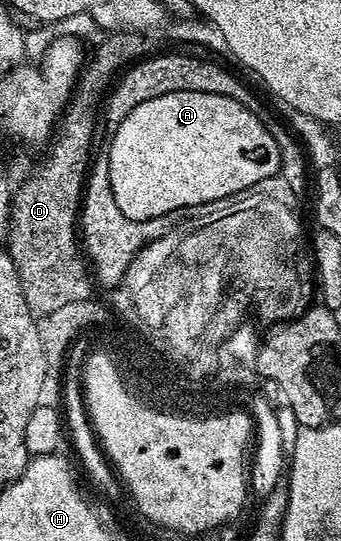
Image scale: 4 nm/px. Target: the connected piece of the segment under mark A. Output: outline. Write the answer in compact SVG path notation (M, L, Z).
M165 93L165 97L156 95L149 101L141 101L132 111L126 112L123 118L118 120L115 136L111 139L111 148L106 148L109 157L109 181L113 185L113 201L117 201L117 209L125 213L125 217L135 218L137 221L145 221L147 218L161 217L171 210L181 209L182 206L201 205L203 202L217 201L229 197L241 190L247 190L257 181L267 180L269 177L280 174L279 170L279 146L277 141L269 133L269 129L263 124L262 118L254 115L249 108L236 96L218 95L217 93Z

